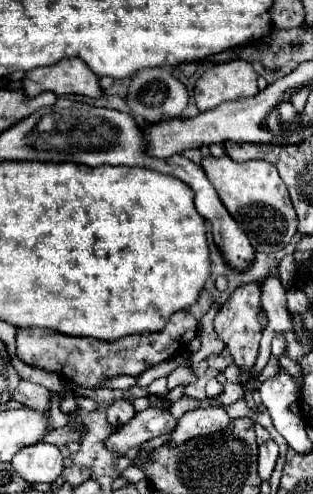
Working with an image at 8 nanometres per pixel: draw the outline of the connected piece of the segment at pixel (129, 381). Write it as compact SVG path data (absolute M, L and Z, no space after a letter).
M116 376L104 381L105 388L111 389L129 389L136 385L137 378L132 376Z

